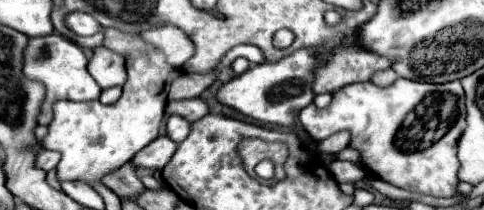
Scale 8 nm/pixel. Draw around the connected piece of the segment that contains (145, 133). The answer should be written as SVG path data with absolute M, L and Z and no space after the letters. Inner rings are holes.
M108 28L104 46L122 54L126 58L128 80L118 102L104 106L100 101L72 102L59 101L52 106L54 118L48 124L48 134L42 144L46 150L56 150L62 154L58 170L58 180L80 180L86 184L100 182L106 174L116 172L126 164L138 150L160 136L160 122L164 118L164 100L160 100L164 88L182 74L182 70L164 62L164 56L154 46L146 44L140 36L124 34Z

